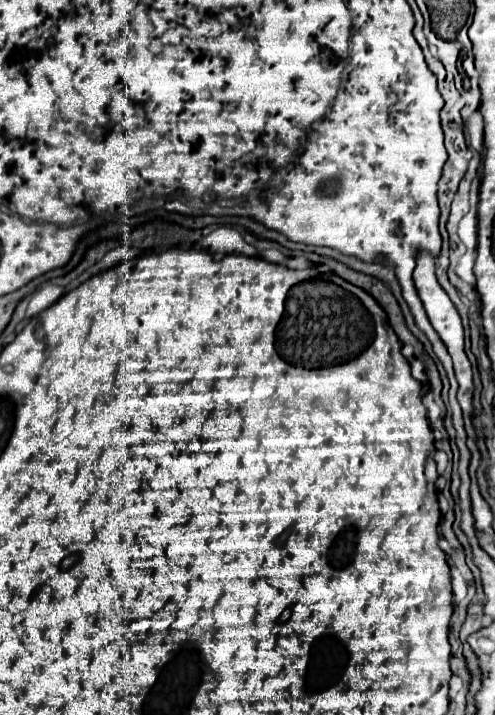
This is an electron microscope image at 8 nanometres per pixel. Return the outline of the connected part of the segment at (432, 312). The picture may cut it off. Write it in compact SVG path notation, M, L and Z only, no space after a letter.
M420 250L418 256L416 256L416 268L414 268L414 286L416 286L416 292L426 308L426 314L430 318L430 324L434 326L436 334L440 336L440 340L446 344L450 356L452 356L452 362L454 362L454 372L456 372L456 380L460 384L458 388L458 402L464 410L466 416L472 416L472 392L474 392L474 382L472 382L472 366L464 354L464 330L462 330L462 320L460 320L460 314L458 310L454 308L452 300L448 298L448 294L442 290L442 286L438 284L436 280L436 274L434 274L434 258L430 256L430 252L424 252Z

